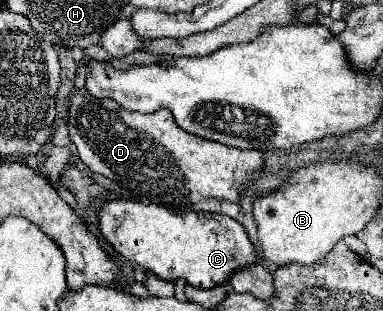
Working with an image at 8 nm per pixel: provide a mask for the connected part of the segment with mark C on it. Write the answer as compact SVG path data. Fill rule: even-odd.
M113 200L107 202L101 212L99 212L99 222L101 222L101 232L109 240L109 244L125 256L127 260L143 266L151 274L163 278L163 280L177 280L185 278L187 284L195 288L215 288L225 284L239 268L251 266L261 262L261 256L255 252L255 246L251 244L245 228L223 214L209 214L209 212L185 212L185 214L175 214L165 206L159 204L141 204L141 202L131 202L131 200Z

